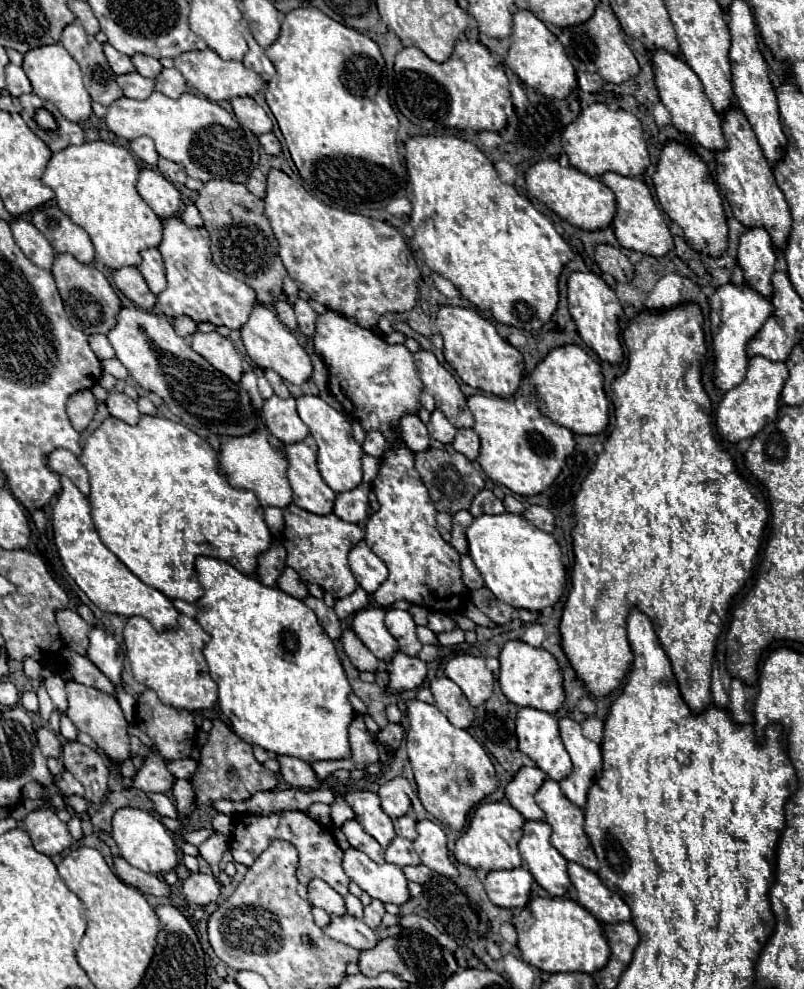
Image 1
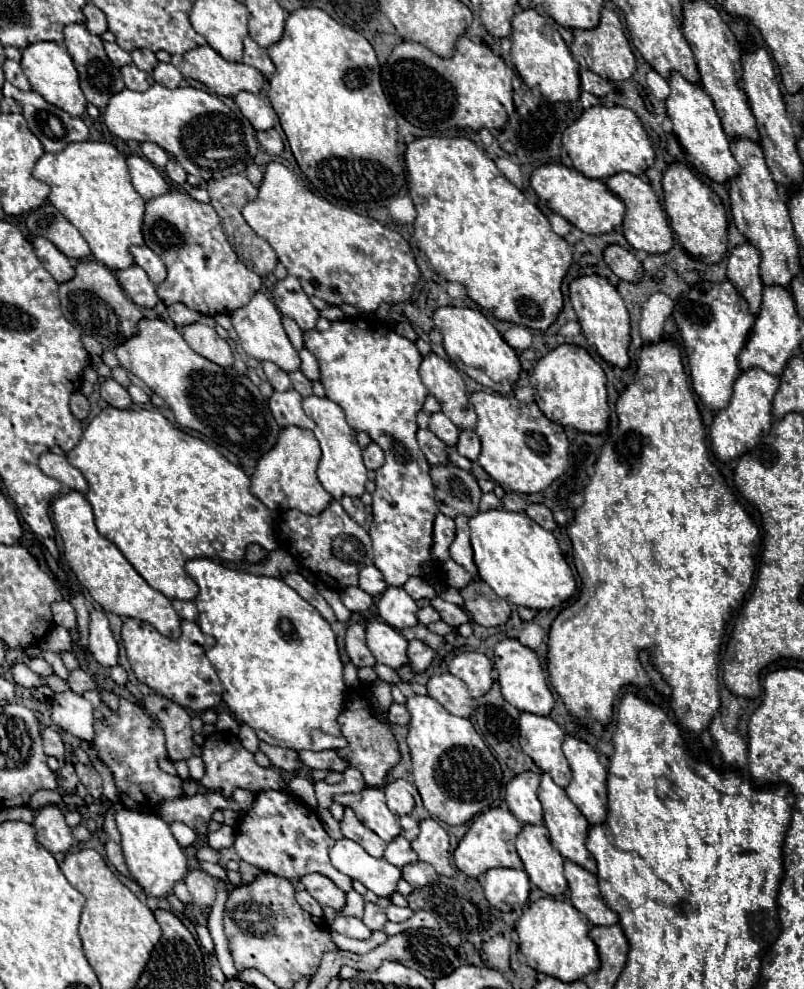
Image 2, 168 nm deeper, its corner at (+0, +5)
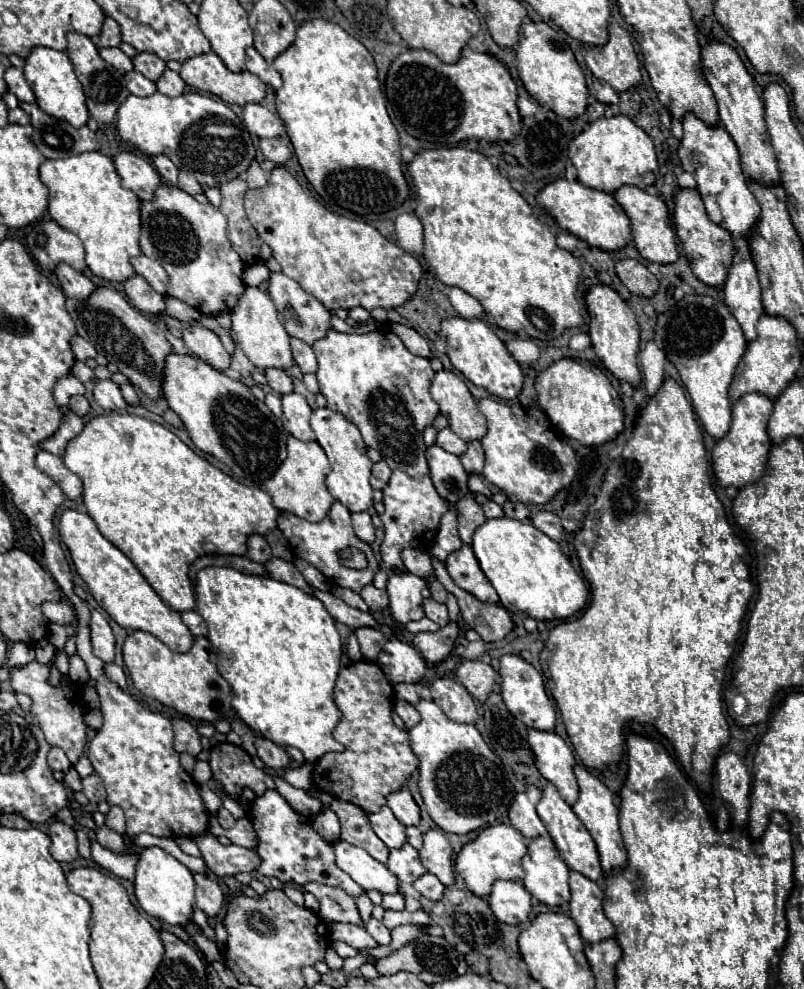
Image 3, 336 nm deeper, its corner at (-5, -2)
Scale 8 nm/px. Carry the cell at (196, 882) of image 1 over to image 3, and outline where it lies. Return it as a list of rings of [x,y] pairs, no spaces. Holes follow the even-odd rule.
[[[194,874],[196,882],[196,906],[204,910],[210,918],[220,912],[224,906],[224,892],[216,880],[206,874]]]

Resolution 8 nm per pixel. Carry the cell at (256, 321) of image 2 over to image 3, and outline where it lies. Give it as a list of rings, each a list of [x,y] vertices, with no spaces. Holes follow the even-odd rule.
[[[246,288],[244,294],[238,298],[236,306],[232,308],[232,332],[236,336],[236,342],[244,350],[244,354],[250,358],[250,362],[260,368],[290,368],[292,366],[292,354],[290,354],[290,342],[288,334],[272,306],[272,300],[266,292],[258,288]]]

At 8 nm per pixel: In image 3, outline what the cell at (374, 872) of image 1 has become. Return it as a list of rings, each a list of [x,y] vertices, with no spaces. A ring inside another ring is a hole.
[[[340,840],[334,844],[334,856],[336,866],[364,890],[378,890],[382,894],[398,892],[396,876],[382,862],[374,860],[366,850]]]

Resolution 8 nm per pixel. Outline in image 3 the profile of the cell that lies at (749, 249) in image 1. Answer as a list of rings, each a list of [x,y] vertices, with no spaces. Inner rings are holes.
[[[752,260],[732,264],[722,288],[722,302],[742,326],[744,338],[748,342],[756,340],[756,322],[764,314],[764,308],[760,300],[758,272]]]

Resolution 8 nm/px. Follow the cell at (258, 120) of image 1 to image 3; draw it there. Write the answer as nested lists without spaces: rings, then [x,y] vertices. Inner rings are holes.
[[[246,104],[242,118],[244,118],[248,132],[256,134],[258,138],[284,136],[284,124],[278,118],[278,114],[270,112],[262,104]]]

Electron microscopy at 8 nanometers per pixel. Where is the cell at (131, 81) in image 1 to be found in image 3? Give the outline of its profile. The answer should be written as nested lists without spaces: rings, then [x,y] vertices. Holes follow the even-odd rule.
[[[126,72],[124,74],[124,82],[128,86],[128,90],[136,96],[150,96],[156,92],[156,84],[148,78],[144,78],[140,72]]]

